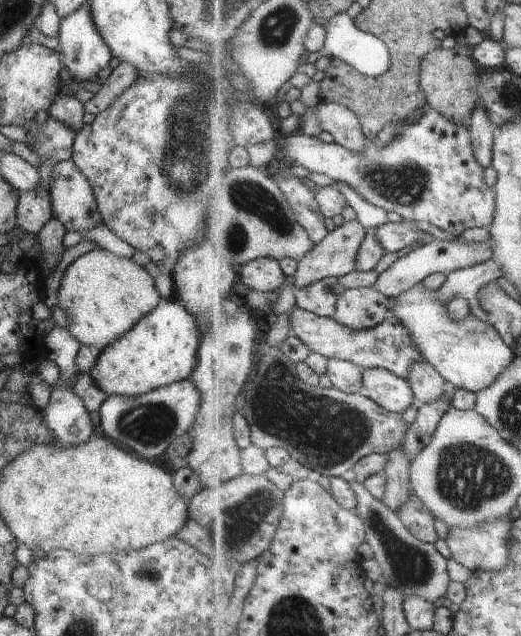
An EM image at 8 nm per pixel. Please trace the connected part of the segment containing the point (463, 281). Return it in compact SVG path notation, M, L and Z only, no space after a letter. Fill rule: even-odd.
M488 260L487 264L474 265L471 268L460 268L446 275L444 284L437 291L437 298L444 304L448 304L454 298L462 296L471 305L471 312L480 319L489 323L488 315L482 304L479 304L477 295L479 290L489 284L495 278L504 277L505 271L496 263L496 260Z

